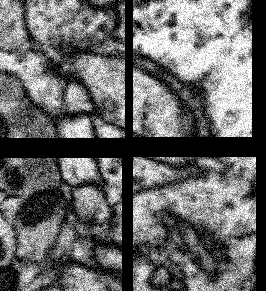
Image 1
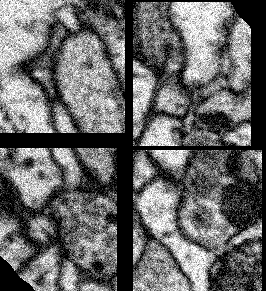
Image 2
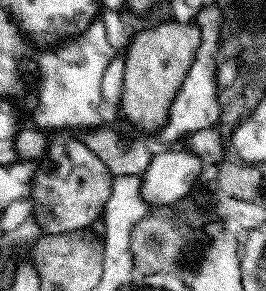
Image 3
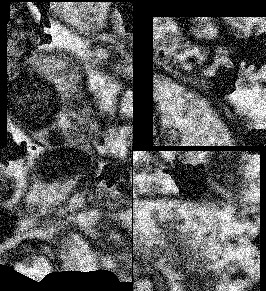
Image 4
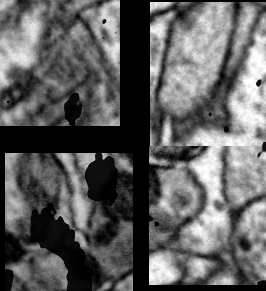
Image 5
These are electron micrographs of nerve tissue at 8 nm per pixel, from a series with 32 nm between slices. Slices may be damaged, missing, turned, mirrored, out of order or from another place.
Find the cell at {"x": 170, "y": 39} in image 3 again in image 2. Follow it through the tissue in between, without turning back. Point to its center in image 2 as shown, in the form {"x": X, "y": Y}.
{"x": 84, "y": 78}

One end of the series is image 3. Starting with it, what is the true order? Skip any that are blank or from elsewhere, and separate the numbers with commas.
3, 2, 5, 1, 4

